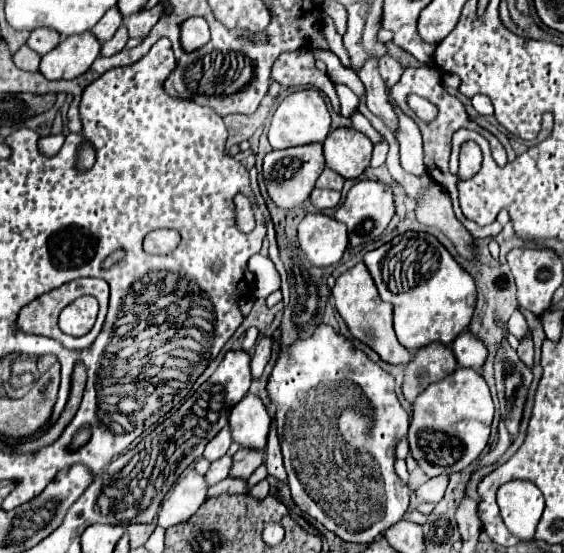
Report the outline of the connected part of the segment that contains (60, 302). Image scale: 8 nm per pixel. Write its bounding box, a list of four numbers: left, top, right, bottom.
[17,278,109,350]

